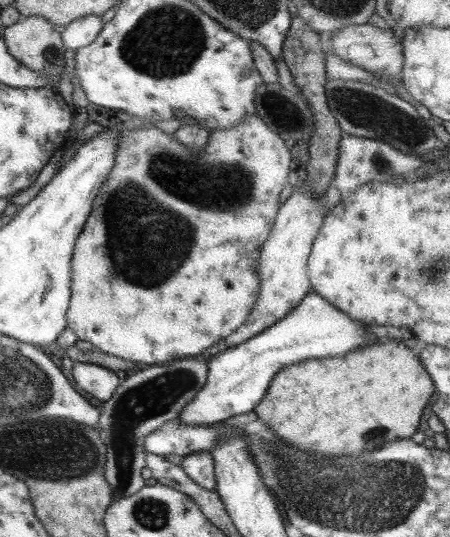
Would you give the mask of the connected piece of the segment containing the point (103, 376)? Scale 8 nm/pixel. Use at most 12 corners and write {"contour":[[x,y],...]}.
{"contour":[[79,361],[72,378],[102,403],[121,382],[113,371]]}

